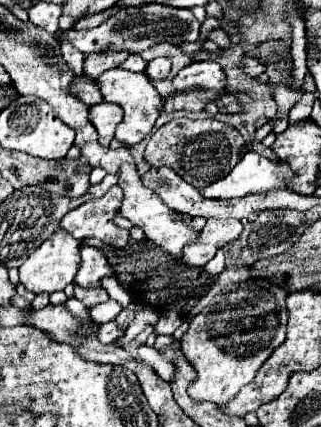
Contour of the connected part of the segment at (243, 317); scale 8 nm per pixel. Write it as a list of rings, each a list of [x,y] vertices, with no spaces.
[[[251,278],[247,290],[235,290],[235,296],[215,296],[189,322],[189,330],[181,338],[181,350],[197,370],[197,380],[189,386],[193,400],[225,404],[255,378],[261,364],[285,342],[285,298],[285,288],[263,278]]]

